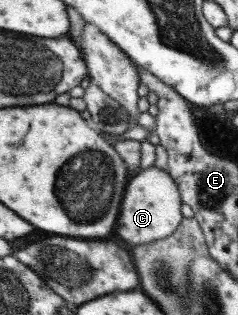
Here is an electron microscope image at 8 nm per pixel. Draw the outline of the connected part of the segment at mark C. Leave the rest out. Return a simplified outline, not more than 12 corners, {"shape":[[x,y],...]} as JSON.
{"shape":[[139,169],[127,182],[118,237],[166,239],[183,220],[176,182]]}

